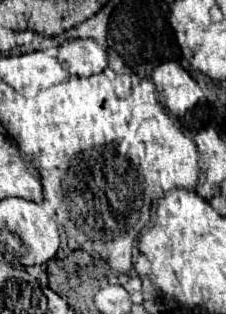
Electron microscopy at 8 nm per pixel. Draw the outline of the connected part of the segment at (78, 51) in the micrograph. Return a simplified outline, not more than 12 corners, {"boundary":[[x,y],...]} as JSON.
{"boundary":[[71,39],[59,59],[71,75],[107,69],[109,55],[95,39]]}

